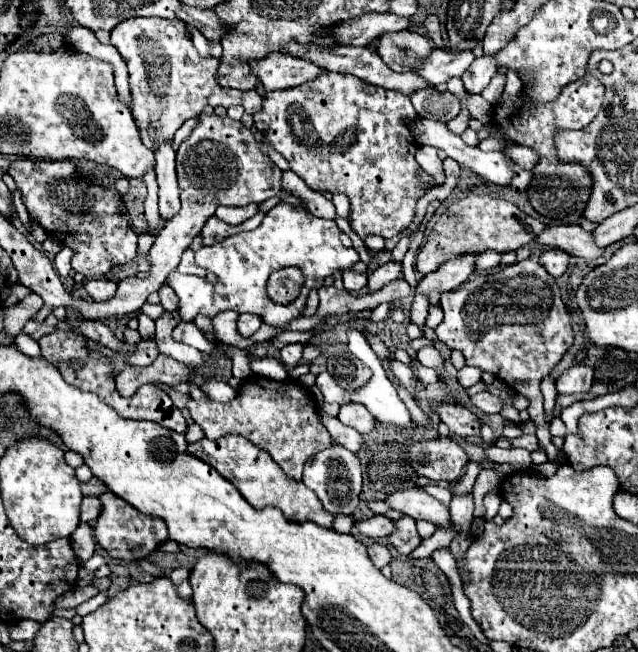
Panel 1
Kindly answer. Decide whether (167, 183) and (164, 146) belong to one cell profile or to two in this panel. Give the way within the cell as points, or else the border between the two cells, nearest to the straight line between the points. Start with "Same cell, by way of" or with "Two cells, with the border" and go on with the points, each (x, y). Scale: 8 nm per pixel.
Same cell, by way of (168, 165)

